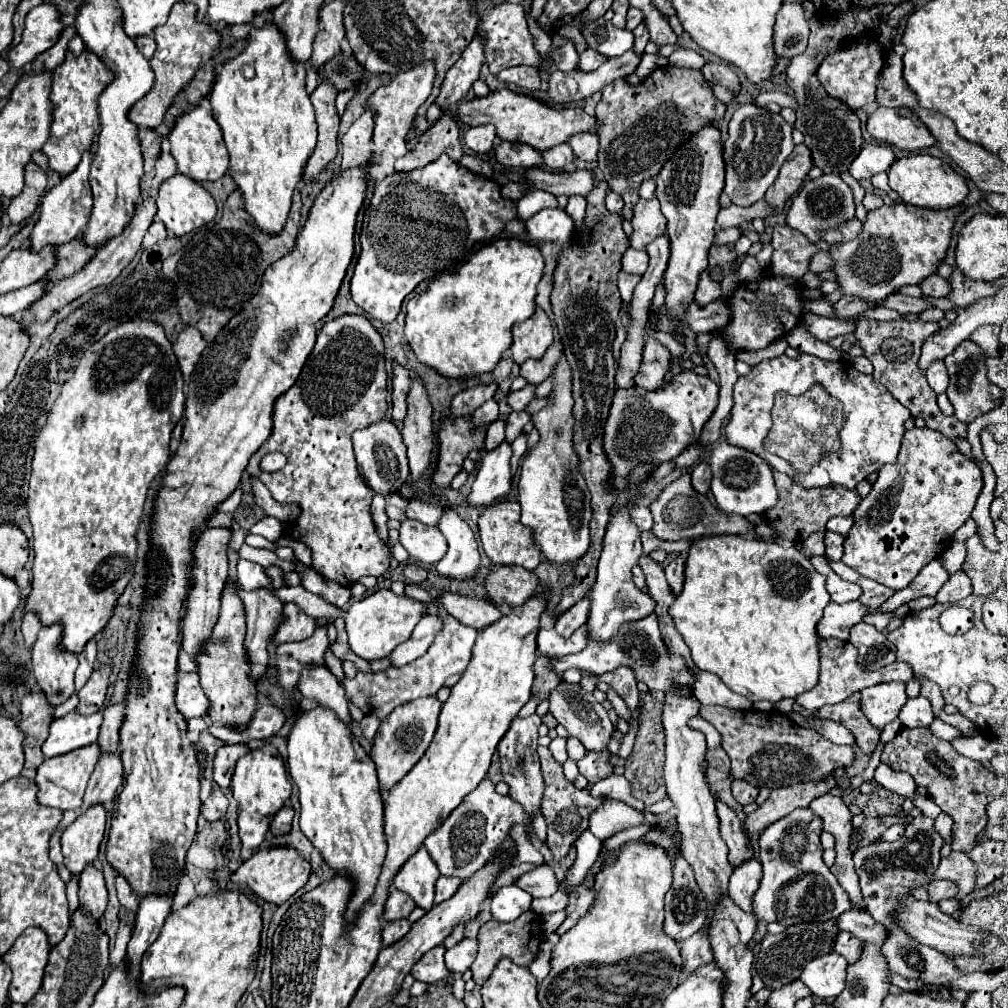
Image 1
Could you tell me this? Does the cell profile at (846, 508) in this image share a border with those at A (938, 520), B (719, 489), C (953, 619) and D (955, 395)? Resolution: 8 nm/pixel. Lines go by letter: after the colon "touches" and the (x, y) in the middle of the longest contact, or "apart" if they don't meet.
A: touches (856, 507)
B: touches (776, 490)
C: apart
D: apart

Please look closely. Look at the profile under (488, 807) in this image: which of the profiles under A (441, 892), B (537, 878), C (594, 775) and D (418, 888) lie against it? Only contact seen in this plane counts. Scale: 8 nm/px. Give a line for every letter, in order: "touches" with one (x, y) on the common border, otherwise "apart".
A: touches (452, 876)
B: apart
C: apart
D: touches (432, 859)

